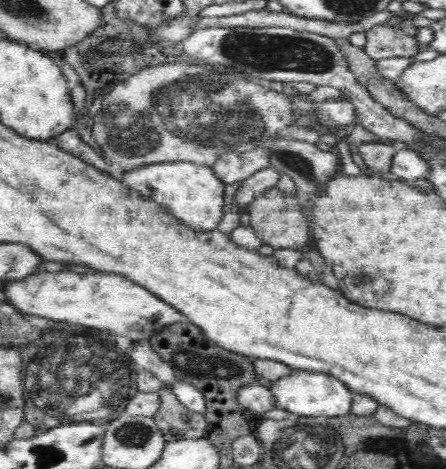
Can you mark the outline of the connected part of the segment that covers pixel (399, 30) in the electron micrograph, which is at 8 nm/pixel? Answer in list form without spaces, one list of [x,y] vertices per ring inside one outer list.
[[[374,26],[367,31],[363,50],[373,59],[391,57],[412,58],[418,53],[418,45],[411,29],[403,26]]]

